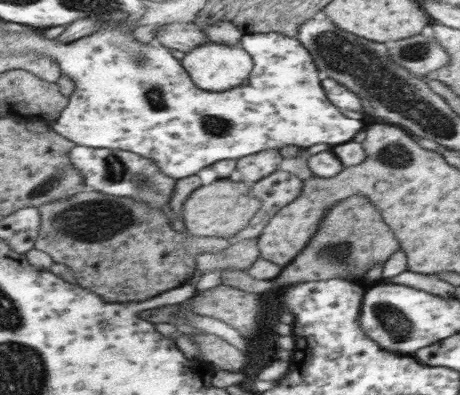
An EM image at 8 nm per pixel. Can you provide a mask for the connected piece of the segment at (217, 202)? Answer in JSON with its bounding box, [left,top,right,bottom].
[182,179,262,238]

